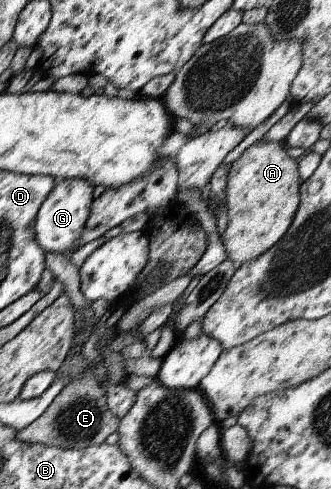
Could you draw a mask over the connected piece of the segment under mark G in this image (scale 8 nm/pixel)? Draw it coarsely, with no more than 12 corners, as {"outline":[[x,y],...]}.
{"outline":[[57,182],[41,203],[35,240],[73,255],[89,219],[94,187]]}

